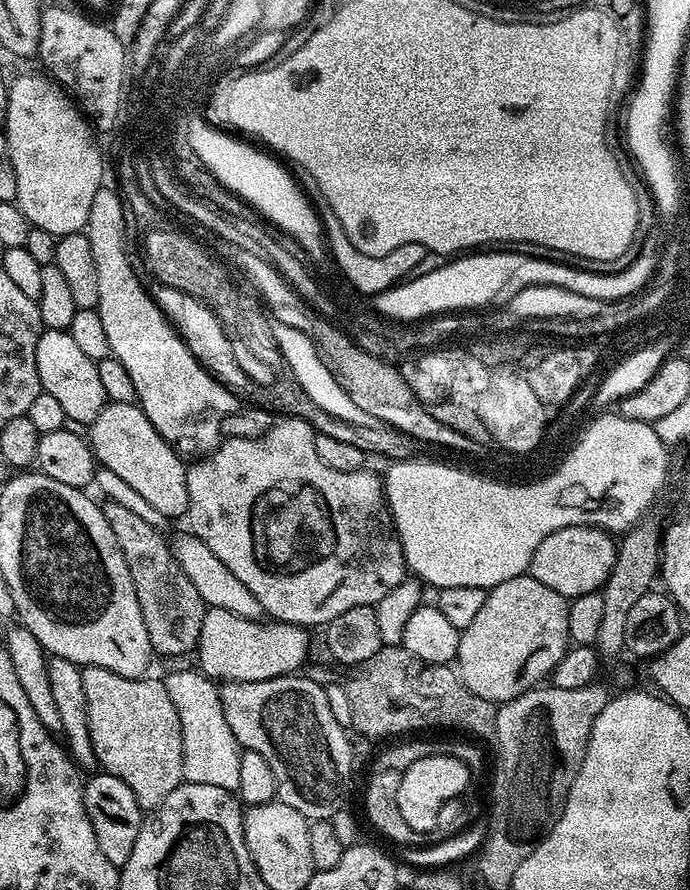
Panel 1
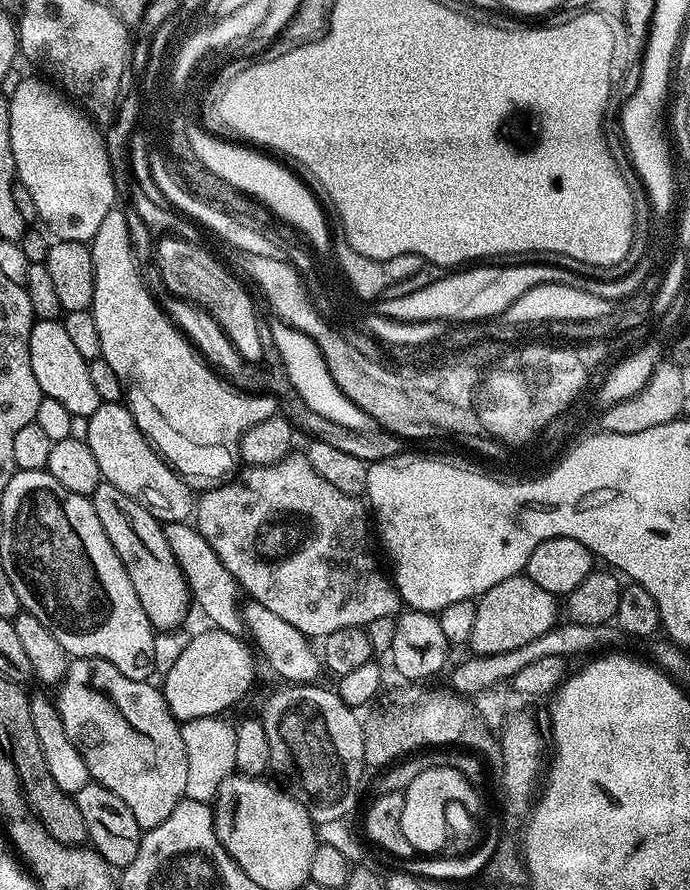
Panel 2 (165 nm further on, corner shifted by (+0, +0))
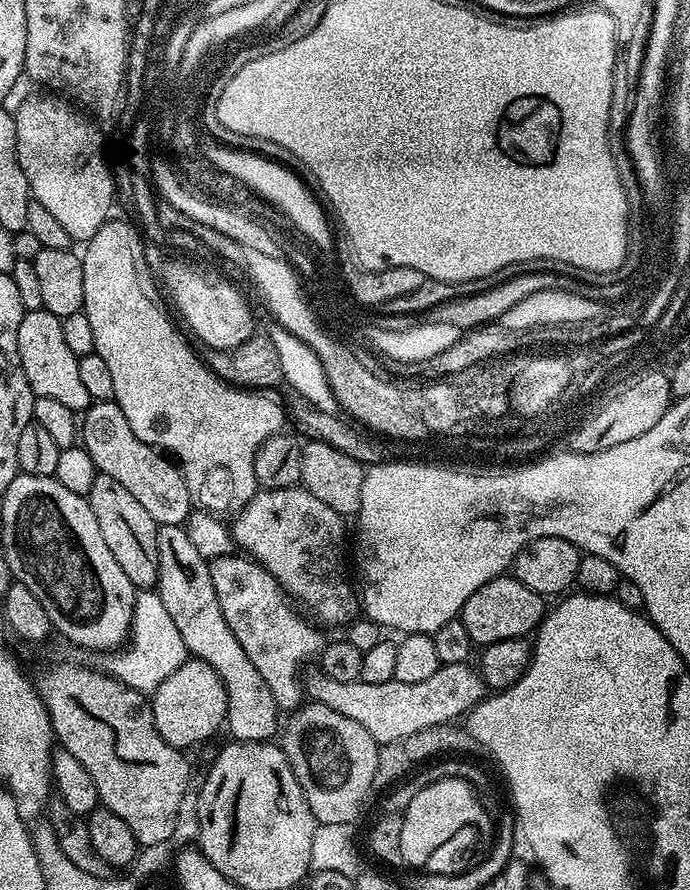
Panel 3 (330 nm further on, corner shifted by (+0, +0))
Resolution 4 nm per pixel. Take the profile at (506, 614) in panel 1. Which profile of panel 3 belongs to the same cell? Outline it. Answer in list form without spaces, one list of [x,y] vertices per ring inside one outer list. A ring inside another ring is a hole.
[[[505,574],[495,576],[490,582],[478,586],[478,590],[474,590],[470,598],[466,598],[462,619],[473,645],[483,646],[519,636],[531,637],[540,627],[545,615],[545,597],[530,590],[530,586],[522,586],[515,575]]]

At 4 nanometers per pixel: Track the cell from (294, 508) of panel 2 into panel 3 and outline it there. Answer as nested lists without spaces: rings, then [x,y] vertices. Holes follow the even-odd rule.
[[[297,486],[257,491],[256,497],[235,513],[233,520],[236,521],[231,521],[230,531],[235,547],[263,564],[285,593],[293,601],[304,603],[321,625],[344,626],[357,619],[358,592],[344,577],[345,517],[314,498],[307,488]]]

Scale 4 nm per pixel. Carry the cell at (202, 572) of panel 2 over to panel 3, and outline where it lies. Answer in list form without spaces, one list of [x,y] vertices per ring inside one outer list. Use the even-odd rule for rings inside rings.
[[[229,554],[215,557],[210,564],[210,578],[214,582],[214,594],[218,594],[218,606],[222,606],[222,618],[226,618],[226,626],[234,630],[234,638],[238,638],[242,650],[246,650],[250,662],[254,662],[258,674],[262,674],[262,679],[266,681],[266,686],[270,686],[270,694],[274,694],[277,708],[299,708],[306,696],[302,676],[299,676],[300,667],[307,660],[315,661],[319,657],[320,649],[326,643],[325,637],[320,637],[321,629],[307,615],[299,616],[296,613],[297,605],[289,599],[280,583],[266,571],[263,564],[256,563],[247,555]]]

